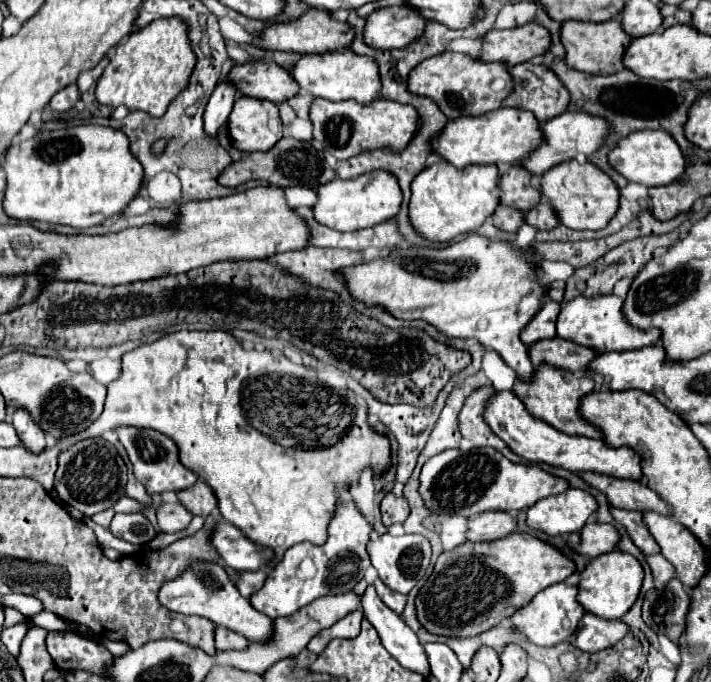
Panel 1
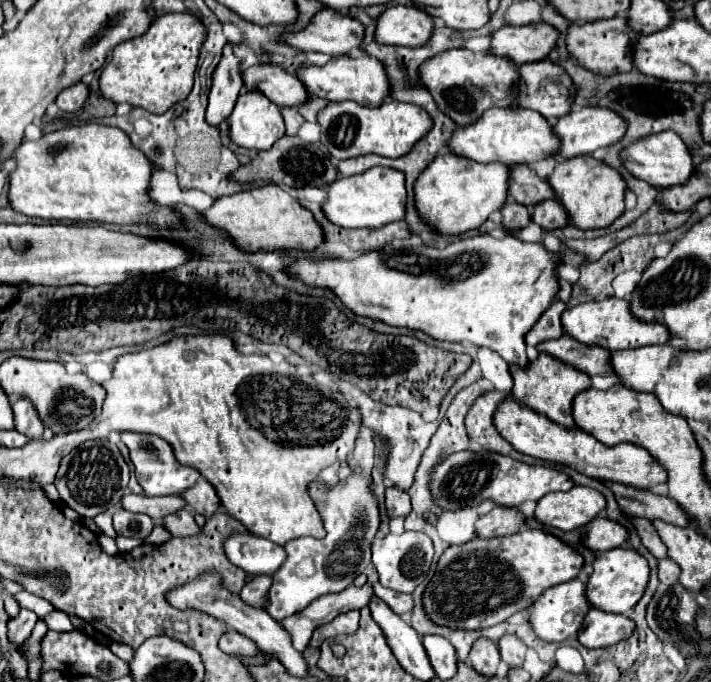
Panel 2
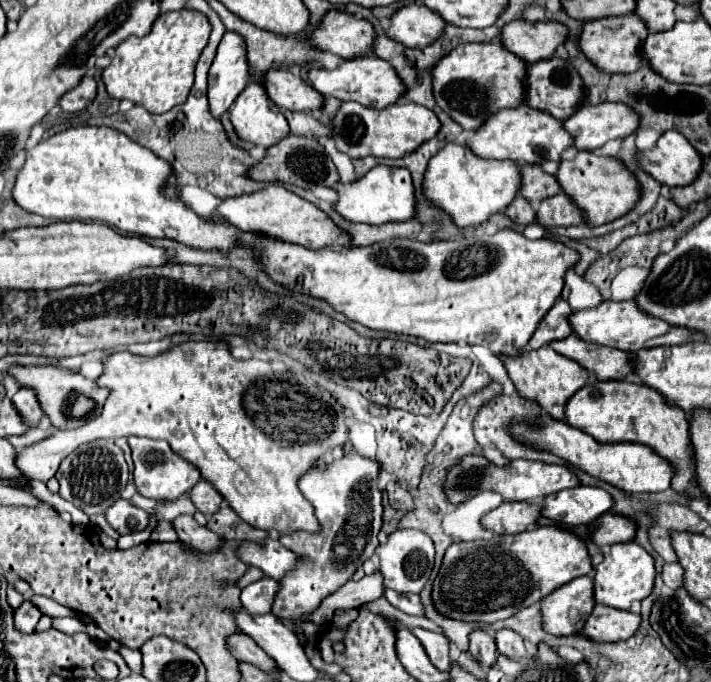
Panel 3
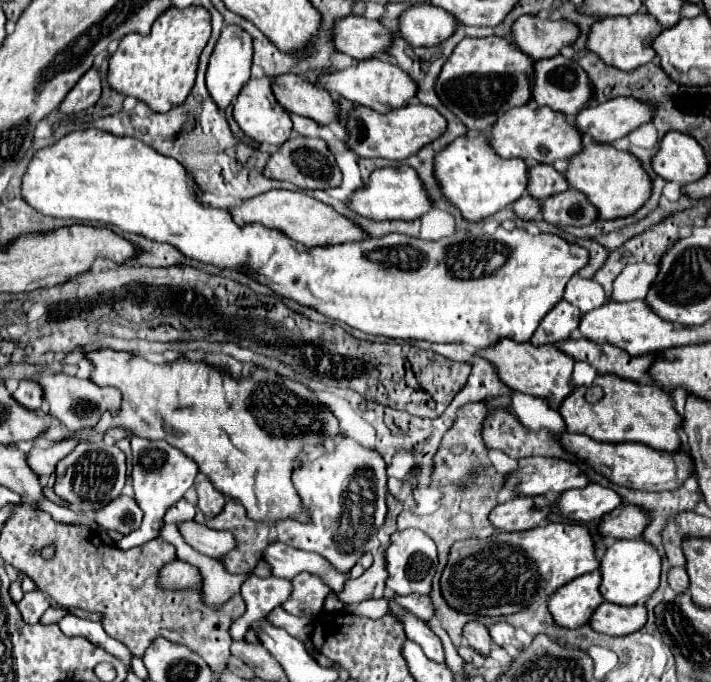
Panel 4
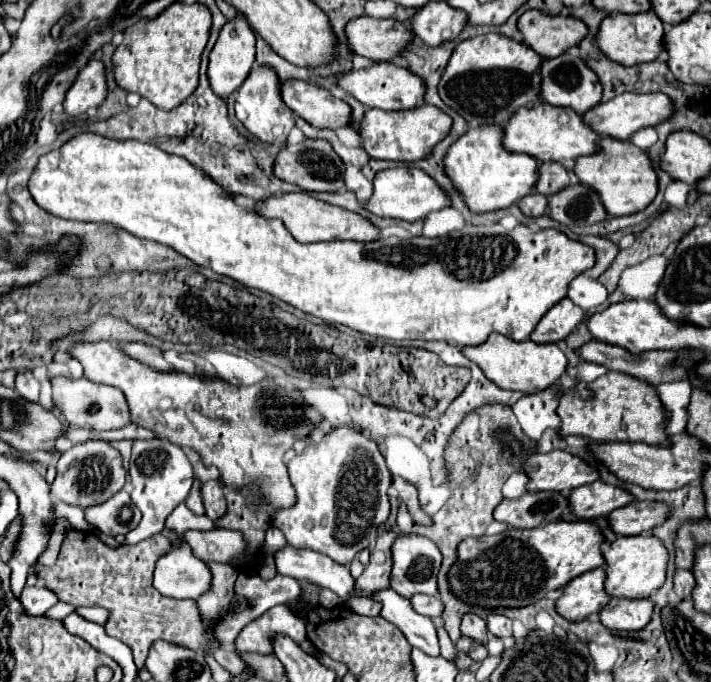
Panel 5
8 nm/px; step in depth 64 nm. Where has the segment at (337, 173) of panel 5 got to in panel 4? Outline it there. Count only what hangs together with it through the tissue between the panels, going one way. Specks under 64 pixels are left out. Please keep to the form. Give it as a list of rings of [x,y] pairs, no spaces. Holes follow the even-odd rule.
[[[298,136],[294,140],[286,140],[284,146],[280,146],[276,152],[270,154],[268,164],[264,166],[264,176],[272,180],[286,180],[302,190],[324,190],[340,186],[342,172],[334,162],[334,154],[328,150],[326,142],[320,138],[306,138]]]

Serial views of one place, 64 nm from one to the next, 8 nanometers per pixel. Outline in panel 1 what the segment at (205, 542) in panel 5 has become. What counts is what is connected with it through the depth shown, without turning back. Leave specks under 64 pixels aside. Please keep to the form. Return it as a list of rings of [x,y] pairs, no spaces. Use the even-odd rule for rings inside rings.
[[[162,500],[156,508],[156,518],[158,518],[160,532],[180,532],[190,524],[192,514],[180,502]]]

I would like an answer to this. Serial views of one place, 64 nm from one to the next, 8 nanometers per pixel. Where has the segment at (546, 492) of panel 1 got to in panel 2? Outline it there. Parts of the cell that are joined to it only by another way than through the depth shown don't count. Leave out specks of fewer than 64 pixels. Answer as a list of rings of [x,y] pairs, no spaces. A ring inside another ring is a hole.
[[[454,452],[432,466],[428,490],[442,510],[472,508],[482,500],[492,500],[498,506],[516,508],[526,500],[538,502],[542,496],[558,490],[570,490],[570,478],[564,472],[544,466],[530,466],[498,452]]]

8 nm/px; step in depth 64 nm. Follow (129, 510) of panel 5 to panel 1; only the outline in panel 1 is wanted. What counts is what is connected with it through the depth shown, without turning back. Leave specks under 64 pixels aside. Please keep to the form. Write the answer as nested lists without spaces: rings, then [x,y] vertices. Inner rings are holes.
[[[114,514],[110,532],[130,544],[146,546],[156,538],[156,530],[142,514]]]

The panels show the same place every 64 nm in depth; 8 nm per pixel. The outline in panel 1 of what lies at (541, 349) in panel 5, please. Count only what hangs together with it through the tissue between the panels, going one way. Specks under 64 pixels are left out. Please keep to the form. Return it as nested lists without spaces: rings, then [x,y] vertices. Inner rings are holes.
[[[540,366],[536,368],[536,374],[532,378],[532,382],[520,382],[516,380],[514,384],[514,394],[524,402],[524,406],[528,408],[528,412],[532,412],[532,416],[546,420],[550,426],[554,426],[556,430],[564,432],[564,434],[574,434],[574,436],[586,436],[586,438],[596,438],[602,440],[602,430],[592,426],[590,422],[586,422],[580,416],[580,402],[586,394],[594,392],[594,380],[590,380],[590,376],[582,374],[582,380],[578,380],[572,372],[564,372],[564,370],[556,370],[552,366]]]

